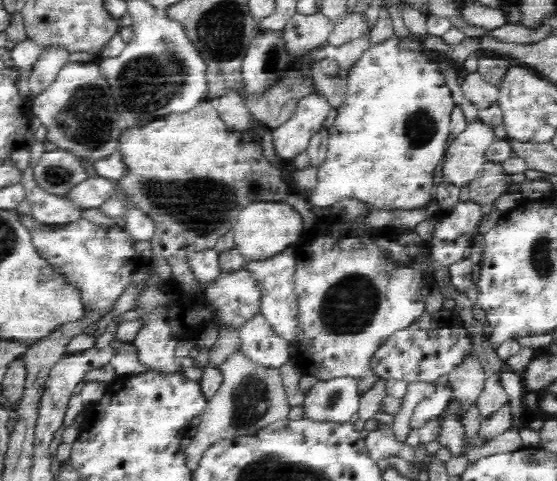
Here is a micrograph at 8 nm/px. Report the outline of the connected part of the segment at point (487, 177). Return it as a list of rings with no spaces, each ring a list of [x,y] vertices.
[[[487,161],[480,176],[468,183],[469,199],[487,209],[498,197],[506,194],[510,184],[510,176],[504,173],[502,164]]]

